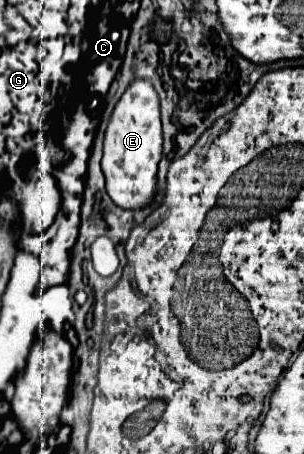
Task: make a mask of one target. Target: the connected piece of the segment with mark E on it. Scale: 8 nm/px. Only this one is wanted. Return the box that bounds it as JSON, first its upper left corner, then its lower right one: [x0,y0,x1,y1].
[102,79,162,209]

